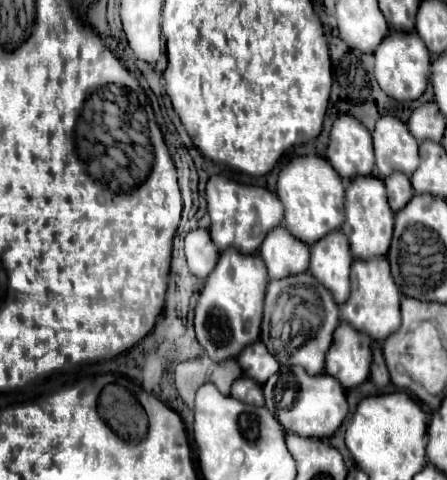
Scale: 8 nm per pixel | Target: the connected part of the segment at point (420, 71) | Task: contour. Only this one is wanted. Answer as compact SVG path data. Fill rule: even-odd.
M389 32L385 42L377 46L375 50L375 80L379 82L381 90L389 94L391 98L403 102L403 100L417 100L429 82L429 68L431 68L431 56L429 50L425 50L425 44L413 34L397 34Z

